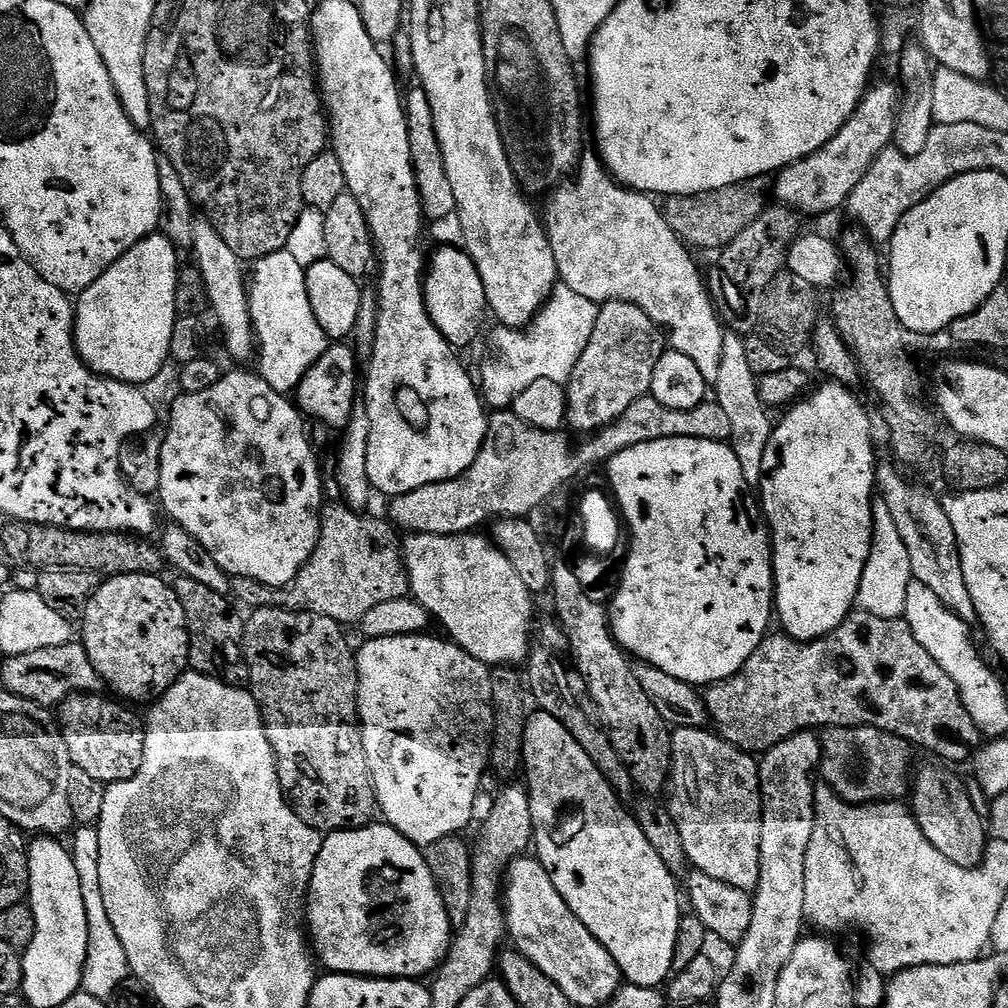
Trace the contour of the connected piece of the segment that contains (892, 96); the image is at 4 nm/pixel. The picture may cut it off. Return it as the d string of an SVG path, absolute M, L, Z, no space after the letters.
M893 84L869 87L850 119L840 127L838 134L834 134L834 138L830 138L830 142L826 142L826 146L780 169L775 177L776 184L774 180L774 196L781 205L804 216L824 216L847 205L854 186L866 178L866 170L874 166L878 154L892 144L898 111L898 88Z

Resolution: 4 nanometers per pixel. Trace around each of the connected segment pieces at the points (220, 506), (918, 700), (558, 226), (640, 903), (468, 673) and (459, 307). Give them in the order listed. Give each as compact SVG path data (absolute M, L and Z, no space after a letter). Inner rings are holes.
M225 371L220 380L214 382L214 386L210 386L210 390L183 393L173 399L170 406L172 413L168 416L168 428L166 427L164 432L162 482L158 493L159 503L162 508L164 503L164 508L168 511L167 519L171 523L179 524L182 530L186 530L186 534L198 538L198 542L202 542L202 546L210 550L210 558L214 558L214 562L218 562L218 566L223 572L227 572L229 577L253 580L264 584L267 588L288 587L292 579L300 573L302 566L306 566L310 554L316 548L316 542L320 537L322 501L325 499L324 488L320 485L320 464L312 453L314 445L309 433L307 431L304 433L305 421L299 407L285 393L273 390L255 371Z
M854 610L820 640L805 642L787 634L779 635L765 636L738 674L711 685L703 693L711 727L721 740L735 748L763 754L796 732L829 728L877 728L907 740L917 749L933 752L936 755L933 757L944 762L971 761L981 747L982 734L974 726L974 718L966 714L966 706L954 682L950 682L950 674L922 650L922 642L914 638L914 630L902 618L883 620L869 612Z
M596 154L581 155L575 180L576 188L557 187L547 197L549 200L544 204L544 212L542 208L542 223L554 250L559 283L582 294L582 298L590 298L590 302L597 306L621 300L640 307L654 325L666 329L671 351L686 354L690 362L702 370L702 378L711 381L718 374L725 331L708 295L705 277L696 269L688 245L676 237L674 230L670 230L661 205L651 195L635 192L633 188L625 188L617 182Z
M539 710L533 711L529 715L524 735L522 768L525 773L528 771L528 776L532 779L532 784L530 783L532 798L530 814L532 815L534 852L538 857L538 863L550 874L550 882L554 882L554 890L558 890L558 894L562 894L566 906L570 906L570 910L579 918L582 926L586 926L586 930L590 930L590 934L594 934L594 938L598 938L598 942L602 942L602 946L606 946L606 950L612 955L616 965L620 967L621 977L628 984L659 989L673 975L676 964L676 940L680 936L680 921L682 919L682 911L680 912L682 892L681 889L680 892L676 889L677 877L666 866L666 862L662 862L662 858L658 858L658 850L654 850L654 846L650 846L650 842L646 842L646 834L642 834L635 815L629 809L627 812L620 805L623 804L621 797L617 796L615 790L606 782L606 778L602 778L598 766L594 766L594 762L590 762L590 754L586 754L586 750L582 750L582 746L578 746L578 742L574 742L574 738L570 738L570 730L566 730L566 726L562 726L562 722L558 722L558 718L550 718L550 714Z
M431 634L414 636L386 637L377 640L365 639L361 648L355 653L356 662L356 707L360 713L360 732L364 736L364 753L370 766L372 785L376 791L378 812L391 828L398 830L404 837L417 846L427 846L447 836L463 833L467 824L473 823L471 811L474 798L482 791L480 779L484 776L484 768L489 767L492 750L492 727L494 726L494 710L492 709L492 668L474 658L466 650L453 644L451 639L439 640Z
M443 246L431 253L426 264L424 277L424 301L426 310L436 329L448 339L449 344L472 344L484 328L484 319L489 319L490 309L486 298L486 286L478 274L478 266L468 257L463 247L445 248Z

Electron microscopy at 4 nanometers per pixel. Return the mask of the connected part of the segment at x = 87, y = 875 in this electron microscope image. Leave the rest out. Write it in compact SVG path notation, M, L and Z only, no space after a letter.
M92 826L77 827L72 838L70 851L74 866L78 870L78 882L82 882L82 902L86 902L86 920L90 930L82 988L94 998L108 1002L121 991L120 983L126 978L129 979L128 959L126 950L122 948L122 941L118 938L118 933L114 931L114 925L110 922L110 914L106 914L106 906L102 903L102 881L98 879L98 834L96 828Z

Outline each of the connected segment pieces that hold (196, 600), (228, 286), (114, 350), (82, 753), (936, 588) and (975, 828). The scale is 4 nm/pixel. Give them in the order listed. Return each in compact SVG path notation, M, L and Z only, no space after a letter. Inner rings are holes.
M180 576L177 581L174 587L188 623L189 665L202 673L211 669L213 673L219 674L226 684L243 685L248 680L247 667L242 663L244 620L236 617L236 612L232 609L233 601L228 596L202 586L202 582L194 582L185 576ZM208 664L213 669L208 668Z
M206 218L195 219L190 255L196 259L196 264L200 267L198 275L205 286L211 315L216 315L216 324L220 327L221 334L224 335L225 350L236 360L253 359L256 350L256 334L252 331L252 319L250 318L250 306L248 305L250 288L246 283L246 272L244 276L245 261L241 260L238 254L234 254L234 250L230 250L230 246L226 246L222 234L218 234L218 230L214 230L212 224Z
M153 234L122 254L122 258L114 261L88 289L79 293L74 308L76 351L97 376L141 386L154 378L164 364L169 363L170 334L174 334L174 322L178 315L175 306L178 281L176 255L176 245L161 234Z
M73 694L58 708L60 732L64 735L75 767L86 770L105 786L129 780L138 774L144 753L144 724L123 703L107 700L104 694Z
M881 463L877 467L876 487L879 499L890 506L890 515L894 517L894 526L898 526L898 534L902 534L902 542L906 542L912 578L922 582L922 586L926 586L938 598L938 602L942 602L942 606L949 608L958 619L965 622L975 621L976 607L962 574L958 538L954 534L954 526L950 526L950 518L941 497L927 492L920 484L911 484L899 472L901 469L895 463L892 464Z
M940 762L924 764L915 769L914 779L910 784L910 807L922 834L930 838L930 846L940 851L945 858L950 858L963 868L974 868L983 861L983 852L990 839L986 831L986 820L974 810L970 794L965 788L965 781L951 772L951 767Z

